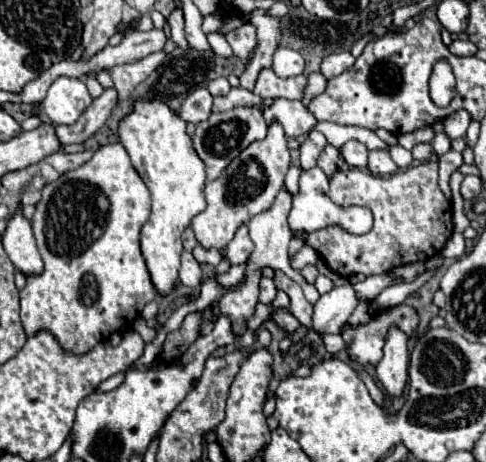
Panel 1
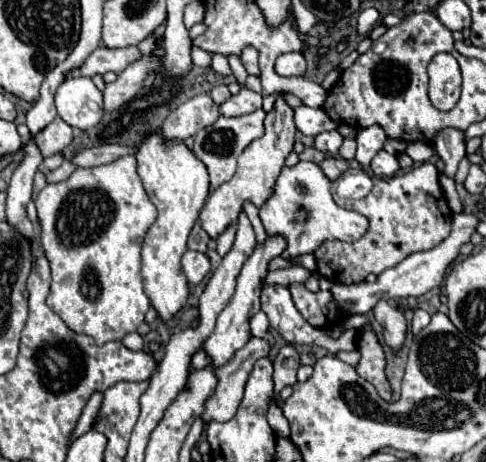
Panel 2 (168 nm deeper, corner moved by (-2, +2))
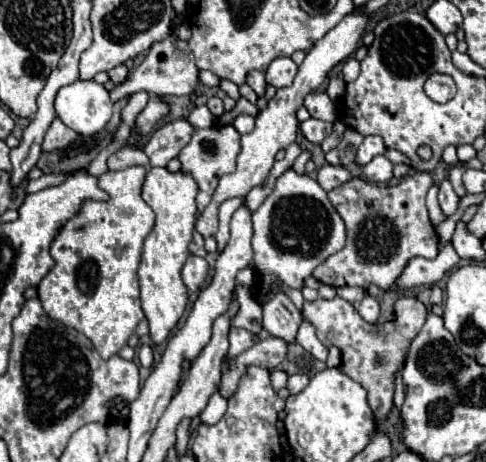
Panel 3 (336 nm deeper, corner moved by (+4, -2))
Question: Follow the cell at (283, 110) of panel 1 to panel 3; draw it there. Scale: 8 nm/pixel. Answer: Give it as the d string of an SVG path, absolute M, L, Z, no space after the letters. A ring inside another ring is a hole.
M310 118L310 120L306 120L306 122L300 124L300 130L302 130L302 134L304 134L310 142L320 144L320 142L332 132L332 124L330 124L330 122L324 122L324 120Z

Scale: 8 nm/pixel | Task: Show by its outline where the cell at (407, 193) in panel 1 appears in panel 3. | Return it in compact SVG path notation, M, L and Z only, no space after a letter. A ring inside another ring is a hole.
M412 172L396 186L372 184L354 178L348 184L330 190L328 198L346 224L346 244L340 252L320 264L312 276L332 288L358 286L366 290L370 284L376 284L378 288L388 290L402 274L408 260L416 256L438 256L438 236L426 210L426 192L430 186L432 176L428 172ZM346 188L352 188L356 198L348 198L344 194Z

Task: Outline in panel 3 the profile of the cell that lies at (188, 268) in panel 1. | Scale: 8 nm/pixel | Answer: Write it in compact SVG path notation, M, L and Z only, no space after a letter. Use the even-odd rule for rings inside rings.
M190 256L182 268L182 278L188 290L196 292L208 276L208 262L200 256Z

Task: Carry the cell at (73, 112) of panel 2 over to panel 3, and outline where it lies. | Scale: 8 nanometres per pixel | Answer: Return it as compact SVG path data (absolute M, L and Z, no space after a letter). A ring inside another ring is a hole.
M76 80L56 94L58 118L82 136L100 132L112 116L112 106L108 90L94 80Z

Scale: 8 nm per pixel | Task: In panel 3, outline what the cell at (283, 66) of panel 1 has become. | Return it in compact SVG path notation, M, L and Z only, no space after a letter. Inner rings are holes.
M276 58L266 70L266 82L274 88L290 86L296 76L296 70L298 66L292 62L292 58Z

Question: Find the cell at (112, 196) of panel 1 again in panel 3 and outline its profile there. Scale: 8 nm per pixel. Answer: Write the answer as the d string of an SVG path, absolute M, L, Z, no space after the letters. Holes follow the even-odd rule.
M130 166L118 172L108 170L106 174L102 174L98 178L98 184L102 190L110 194L110 200L104 204L86 200L82 204L80 214L76 214L72 220L66 222L66 226L60 230L50 248L50 254L56 260L56 264L38 284L38 298L42 302L42 308L46 304L46 314L68 328L76 328L78 332L82 332L94 344L94 348L100 352L104 360L118 354L118 350L126 346L128 338L136 330L136 324L144 318L144 312L140 308L138 264L142 244L154 228L154 212L140 196L144 180L146 180L144 166Z

